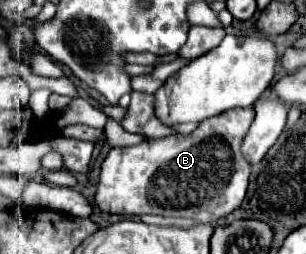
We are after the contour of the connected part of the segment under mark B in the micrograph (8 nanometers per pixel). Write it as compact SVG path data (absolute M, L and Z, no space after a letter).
M236 108L236 110L224 112L222 116L214 116L210 120L200 122L200 126L186 136L178 134L178 136L142 142L138 146L112 148L106 160L102 162L102 172L100 172L98 192L96 192L96 206L102 212L122 214L122 216L158 214L158 216L192 218L204 224L216 224L216 220L234 212L246 196L250 164L246 164L240 152L240 144L252 120L254 120L252 108Z

